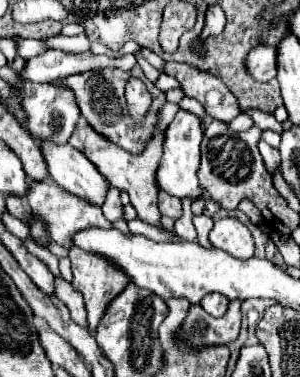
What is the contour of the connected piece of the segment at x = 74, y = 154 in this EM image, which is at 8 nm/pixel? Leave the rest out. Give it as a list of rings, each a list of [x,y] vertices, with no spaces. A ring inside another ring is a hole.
[[[43,143],[41,151],[45,155],[49,175],[57,185],[73,195],[79,195],[81,199],[87,199],[89,203],[95,203],[97,207],[103,205],[111,183],[107,183],[107,179],[95,171],[95,165],[81,151],[75,151],[71,145],[55,143]]]

